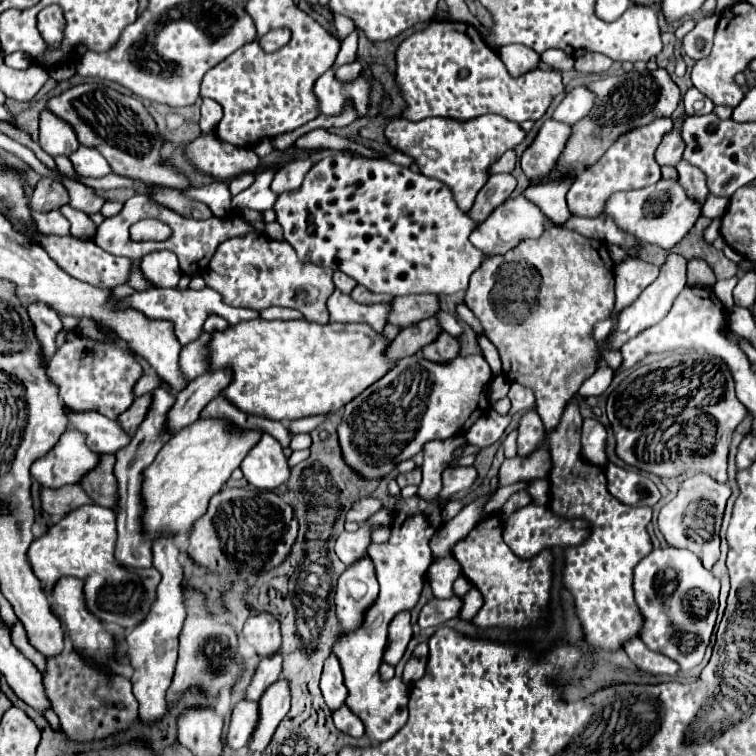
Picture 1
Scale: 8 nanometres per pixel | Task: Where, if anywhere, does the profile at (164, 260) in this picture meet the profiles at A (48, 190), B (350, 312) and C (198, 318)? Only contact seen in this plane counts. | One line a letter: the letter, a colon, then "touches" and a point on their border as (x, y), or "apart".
A: apart
B: apart
C: touches (165, 287)

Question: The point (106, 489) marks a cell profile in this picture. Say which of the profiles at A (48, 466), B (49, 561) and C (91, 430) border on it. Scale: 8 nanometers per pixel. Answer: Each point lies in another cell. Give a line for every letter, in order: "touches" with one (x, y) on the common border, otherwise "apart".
A: touches (90, 470)
B: touches (103, 506)
C: touches (106, 453)

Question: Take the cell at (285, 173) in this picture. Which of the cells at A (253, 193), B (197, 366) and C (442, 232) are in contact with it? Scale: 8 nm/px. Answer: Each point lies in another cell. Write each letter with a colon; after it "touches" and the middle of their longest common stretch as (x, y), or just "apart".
A: touches (271, 183)
B: apart
C: touches (300, 184)

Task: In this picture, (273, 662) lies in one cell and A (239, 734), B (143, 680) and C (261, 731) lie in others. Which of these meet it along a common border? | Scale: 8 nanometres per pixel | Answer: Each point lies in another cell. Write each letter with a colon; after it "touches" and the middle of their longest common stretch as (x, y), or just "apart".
A: touches (251, 699)
B: apart
C: touches (267, 688)

